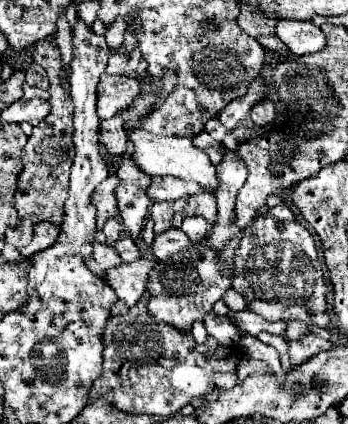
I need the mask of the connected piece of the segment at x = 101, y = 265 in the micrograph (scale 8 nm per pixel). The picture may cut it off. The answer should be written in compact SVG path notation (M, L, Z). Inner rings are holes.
M92 241L92 255L90 259L86 259L86 267L90 267L94 273L102 275L106 269L120 265L120 257L114 251L114 247L108 245L100 245L98 241Z

